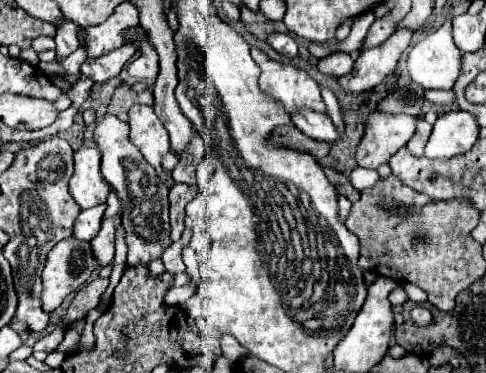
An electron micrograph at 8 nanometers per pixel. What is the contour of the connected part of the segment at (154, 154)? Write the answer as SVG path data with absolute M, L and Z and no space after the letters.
M133 104L129 110L129 126L131 126L129 140L141 150L145 160L157 170L159 178L167 186L171 186L173 180L161 168L161 158L169 152L169 132L165 130L165 124L157 118L153 106Z

